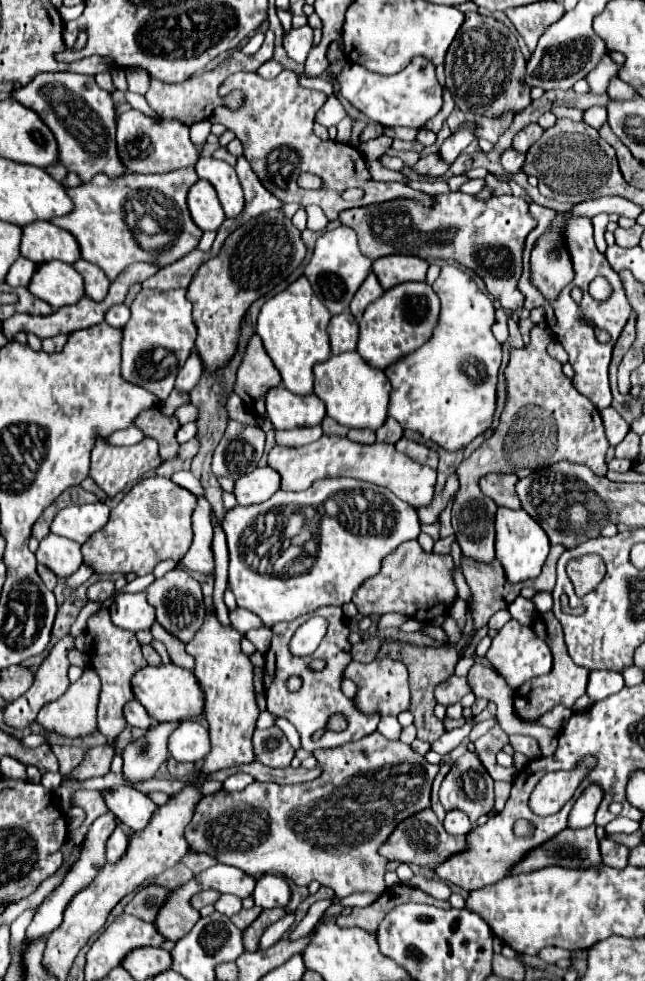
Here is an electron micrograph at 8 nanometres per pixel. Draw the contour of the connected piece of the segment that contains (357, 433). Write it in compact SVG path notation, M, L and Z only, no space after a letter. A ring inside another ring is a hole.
M350 429L348 433L350 441L358 441L358 443L374 443L376 441L376 433L370 429Z

